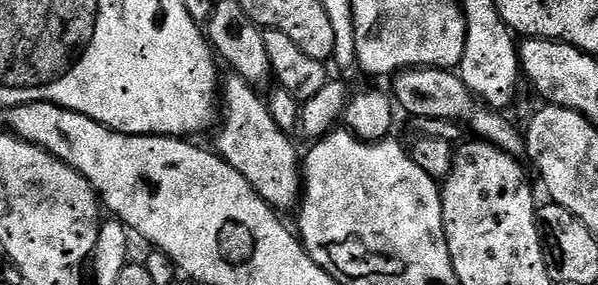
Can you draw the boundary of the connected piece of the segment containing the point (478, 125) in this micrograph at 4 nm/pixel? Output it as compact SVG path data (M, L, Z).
M407 68L393 75L392 82L394 82L393 101L401 109L403 106L412 117L418 118L417 120L457 122L465 124L468 130L470 125L470 130L474 133L471 135L475 139L491 142L506 154L518 156L523 153L523 131L509 117L506 119L505 113L491 110L489 106L475 98L472 91L458 79L457 73L433 68Z

